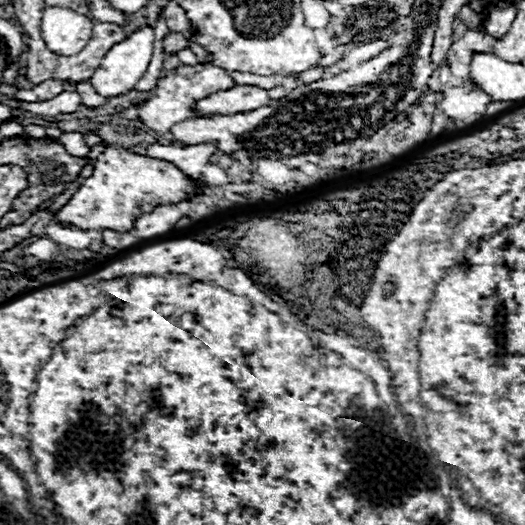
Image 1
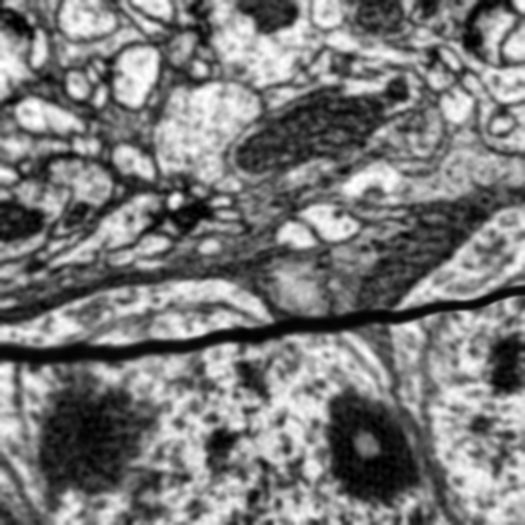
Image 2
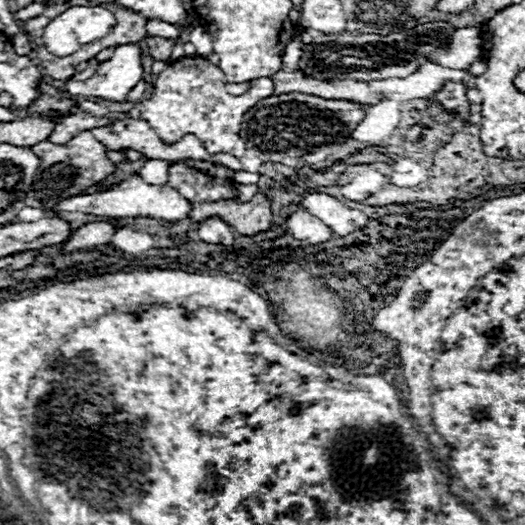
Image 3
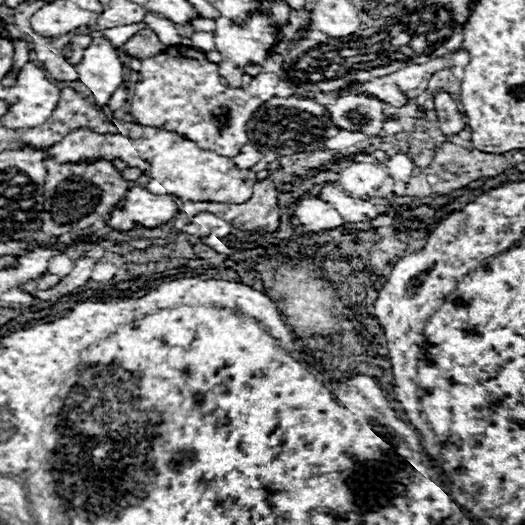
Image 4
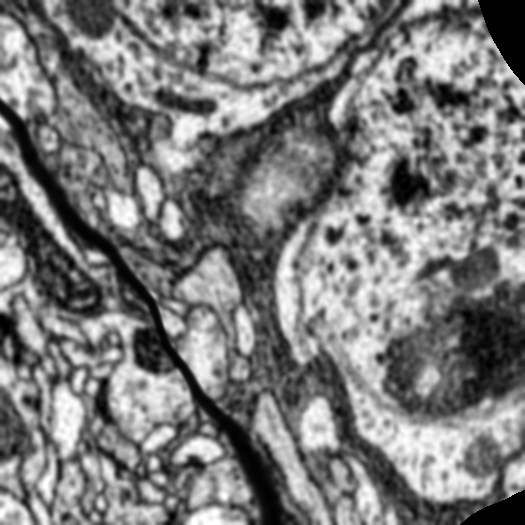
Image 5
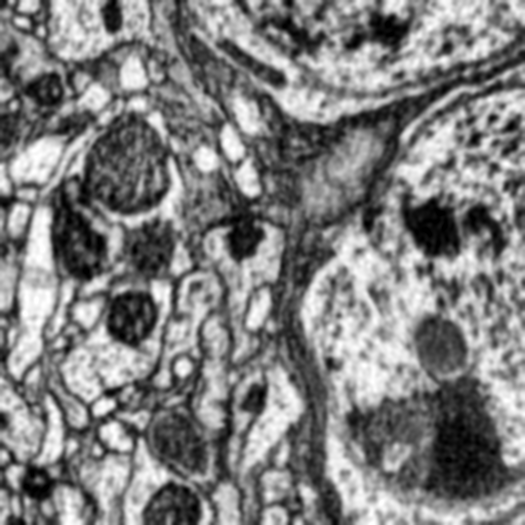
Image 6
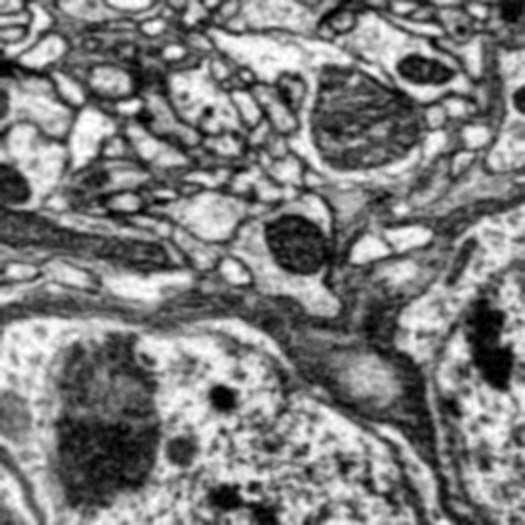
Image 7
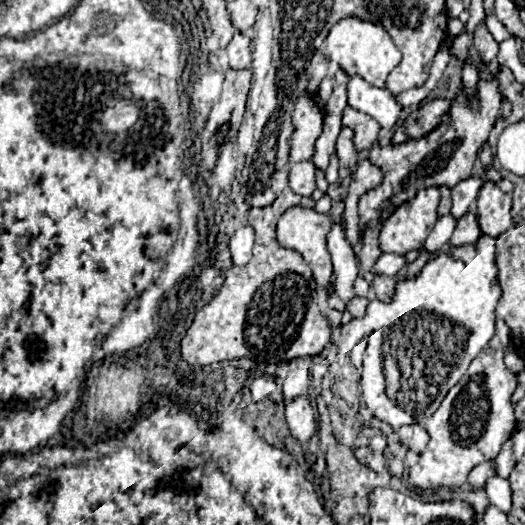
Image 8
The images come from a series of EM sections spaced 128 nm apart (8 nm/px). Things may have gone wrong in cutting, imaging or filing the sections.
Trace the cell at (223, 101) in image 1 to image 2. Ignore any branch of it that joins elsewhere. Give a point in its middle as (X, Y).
(275, 99)

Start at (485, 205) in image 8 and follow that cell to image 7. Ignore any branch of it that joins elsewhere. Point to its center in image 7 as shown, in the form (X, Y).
(195, 14)

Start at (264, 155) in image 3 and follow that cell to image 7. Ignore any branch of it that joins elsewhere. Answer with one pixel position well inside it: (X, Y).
(278, 147)

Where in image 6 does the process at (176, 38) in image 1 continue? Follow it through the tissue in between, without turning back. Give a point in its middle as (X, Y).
(78, 416)

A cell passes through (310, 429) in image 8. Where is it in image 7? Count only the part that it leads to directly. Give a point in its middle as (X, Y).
(404, 238)

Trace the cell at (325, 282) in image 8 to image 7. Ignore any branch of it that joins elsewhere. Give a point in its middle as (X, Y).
(210, 216)

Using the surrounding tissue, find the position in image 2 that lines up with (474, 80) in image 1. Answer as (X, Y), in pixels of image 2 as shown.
(473, 85)

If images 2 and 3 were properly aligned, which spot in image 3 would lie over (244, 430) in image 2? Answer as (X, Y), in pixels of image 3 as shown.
(242, 466)

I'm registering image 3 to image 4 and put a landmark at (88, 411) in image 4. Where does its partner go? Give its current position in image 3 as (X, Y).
(73, 392)

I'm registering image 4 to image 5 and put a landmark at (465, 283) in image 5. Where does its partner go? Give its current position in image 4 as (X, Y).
(170, 449)

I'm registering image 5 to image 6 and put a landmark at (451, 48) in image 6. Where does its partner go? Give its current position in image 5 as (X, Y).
(335, 19)

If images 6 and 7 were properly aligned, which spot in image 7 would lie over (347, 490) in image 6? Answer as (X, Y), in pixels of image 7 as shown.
(44, 315)

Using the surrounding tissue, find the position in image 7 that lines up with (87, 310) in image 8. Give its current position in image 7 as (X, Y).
(299, 419)

